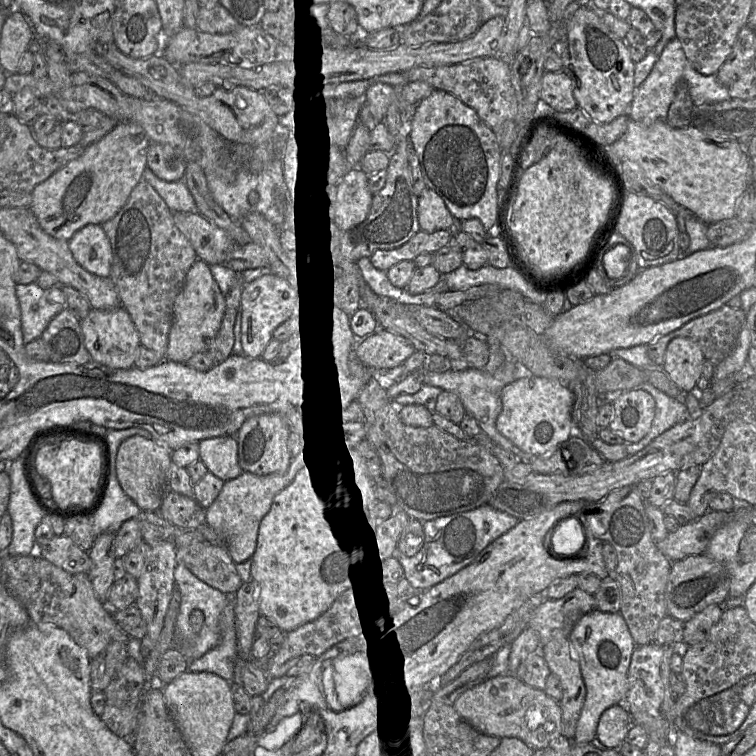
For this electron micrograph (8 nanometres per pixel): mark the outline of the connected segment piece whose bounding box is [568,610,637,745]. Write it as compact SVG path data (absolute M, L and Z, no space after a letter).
M599 610L584 615L571 631L568 640L580 664L586 687L586 697L572 743L589 744L596 739L597 726L603 712L624 703L628 692L628 669L637 646L620 612L604 613Z

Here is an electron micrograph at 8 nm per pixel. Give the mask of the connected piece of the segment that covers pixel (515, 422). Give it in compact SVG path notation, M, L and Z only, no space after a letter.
M524 375L503 388L501 401L502 410L497 417L496 428L525 454L534 457L544 457L555 451L560 444L571 437L573 393L559 381L539 376Z

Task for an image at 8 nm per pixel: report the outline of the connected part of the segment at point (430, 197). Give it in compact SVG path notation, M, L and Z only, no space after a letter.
M428 188L419 196L417 215L420 230L426 233L439 230L460 230L442 198Z

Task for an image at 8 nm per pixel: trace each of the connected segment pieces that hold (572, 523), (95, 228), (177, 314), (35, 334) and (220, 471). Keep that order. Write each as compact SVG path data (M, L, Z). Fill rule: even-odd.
M575 516L562 520L553 530L549 552L560 557L582 553L585 531L582 522Z
M88 224L74 233L68 241L76 262L88 272L109 277L113 253L108 236L100 224Z
M197 258L188 269L174 301L172 325L164 360L185 364L194 354L206 350L219 329L224 311L224 295L211 275L210 266Z
M37 282L16 284L21 310L21 326L25 344L39 339L49 322L66 306L51 303Z
M232 435L206 438L198 442L199 459L207 470L223 481L239 476L237 441Z

